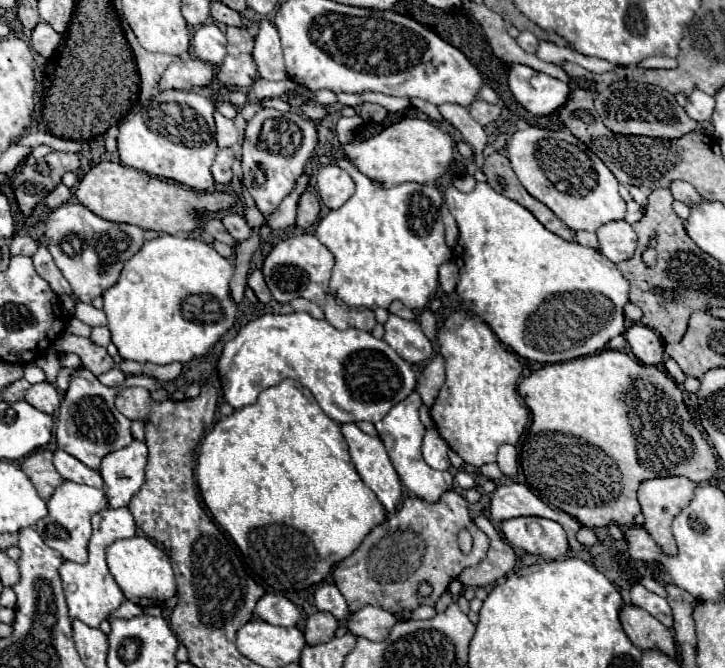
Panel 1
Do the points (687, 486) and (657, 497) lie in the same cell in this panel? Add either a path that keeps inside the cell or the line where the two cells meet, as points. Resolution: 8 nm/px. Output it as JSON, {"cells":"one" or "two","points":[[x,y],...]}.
{"cells":"one","points":[[672,497]]}

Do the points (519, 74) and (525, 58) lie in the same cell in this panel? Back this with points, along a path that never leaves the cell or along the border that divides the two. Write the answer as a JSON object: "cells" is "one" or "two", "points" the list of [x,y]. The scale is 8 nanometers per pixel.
{"cells":"two","points":[[509,64],[521,63],[522,65],[528,65],[528,67],[532,67],[536,71],[546,73],[550,77],[555,77],[564,83],[570,84]]}

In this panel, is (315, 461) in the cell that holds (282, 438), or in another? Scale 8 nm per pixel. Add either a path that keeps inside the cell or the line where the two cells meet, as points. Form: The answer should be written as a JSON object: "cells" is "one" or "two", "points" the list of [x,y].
{"cells":"one","points":[[313,444]]}

